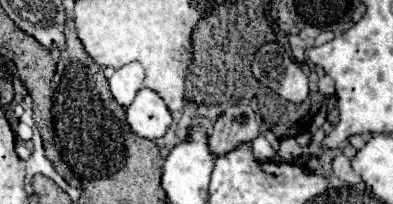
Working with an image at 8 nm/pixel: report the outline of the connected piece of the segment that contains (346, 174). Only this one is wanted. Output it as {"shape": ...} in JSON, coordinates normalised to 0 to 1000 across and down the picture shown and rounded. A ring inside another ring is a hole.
{"shape":[[[870,750],[850,770],[845,819],[850,819],[850,848],[855,848],[870,887],[880,887],[880,897],[891,897],[891,907],[906,907],[906,897],[921,887],[921,877],[896,838],[896,819],[891,819],[891,779],[885,779],[880,760],[870,760]]]}

